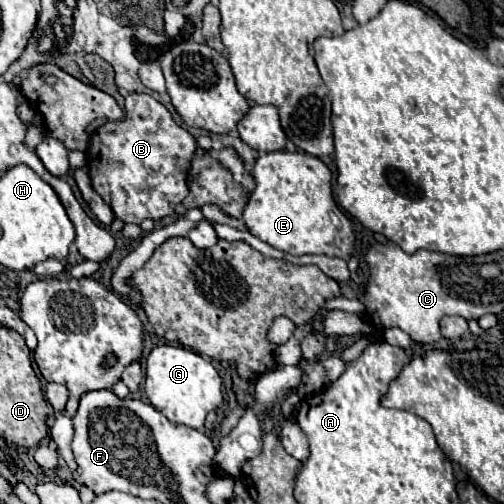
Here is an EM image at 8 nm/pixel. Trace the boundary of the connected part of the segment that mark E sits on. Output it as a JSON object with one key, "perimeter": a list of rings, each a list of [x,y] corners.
{"perimeter":[[[273,151],[263,153],[251,173],[257,187],[243,211],[243,219],[255,237],[291,255],[321,253],[349,259],[355,235],[349,219],[333,199],[331,171],[321,159],[299,151]]]}

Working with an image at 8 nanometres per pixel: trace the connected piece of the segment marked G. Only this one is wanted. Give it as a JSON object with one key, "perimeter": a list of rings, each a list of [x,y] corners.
{"perimeter":[[[159,345],[147,357],[145,395],[171,423],[191,429],[203,429],[207,413],[215,411],[223,403],[221,377],[215,367],[199,353],[173,345]]]}

